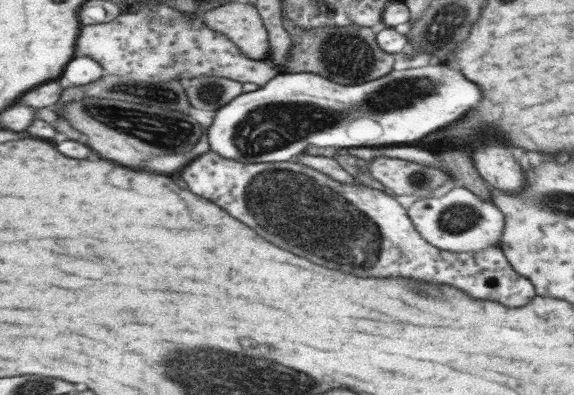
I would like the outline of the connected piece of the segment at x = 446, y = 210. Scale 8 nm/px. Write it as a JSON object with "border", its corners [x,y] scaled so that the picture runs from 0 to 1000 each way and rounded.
{"border":[[[798,473],[774,491],[770,501],[725,501],[711,509],[711,539],[721,572],[735,587],[735,603],[740,603],[753,623],[767,633],[782,633],[784,638],[838,638],[855,628],[855,623],[873,623],[876,587],[880,587],[882,542],[875,537],[857,509],[843,509],[838,491],[821,484],[814,473]]]}

